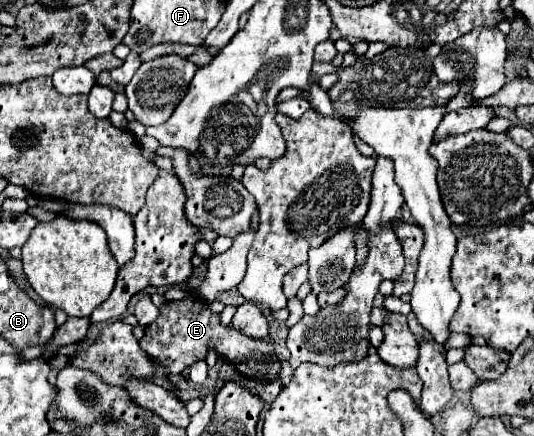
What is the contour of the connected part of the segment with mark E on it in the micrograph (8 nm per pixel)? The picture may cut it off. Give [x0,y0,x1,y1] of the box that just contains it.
[139,294,281,382]

